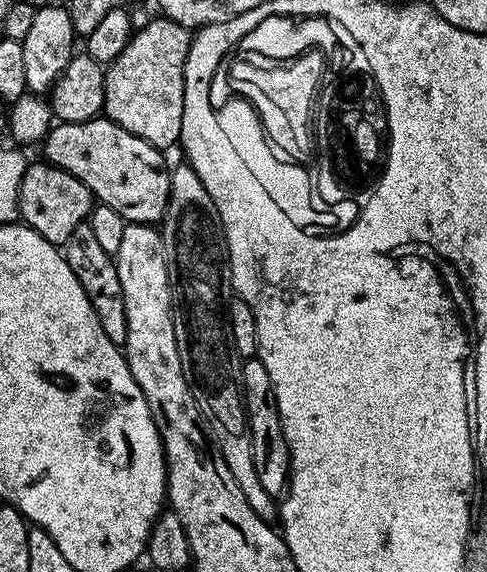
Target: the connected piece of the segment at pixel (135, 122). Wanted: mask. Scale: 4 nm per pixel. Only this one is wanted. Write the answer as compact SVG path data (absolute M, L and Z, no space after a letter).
M168 18L153 20L136 29L129 37L123 54L115 58L105 68L105 110L104 115L111 122L123 126L135 138L143 138L151 146L168 150L181 139L183 126L183 98L185 97L185 63L189 48L193 45L190 29L184 28L179 22Z

